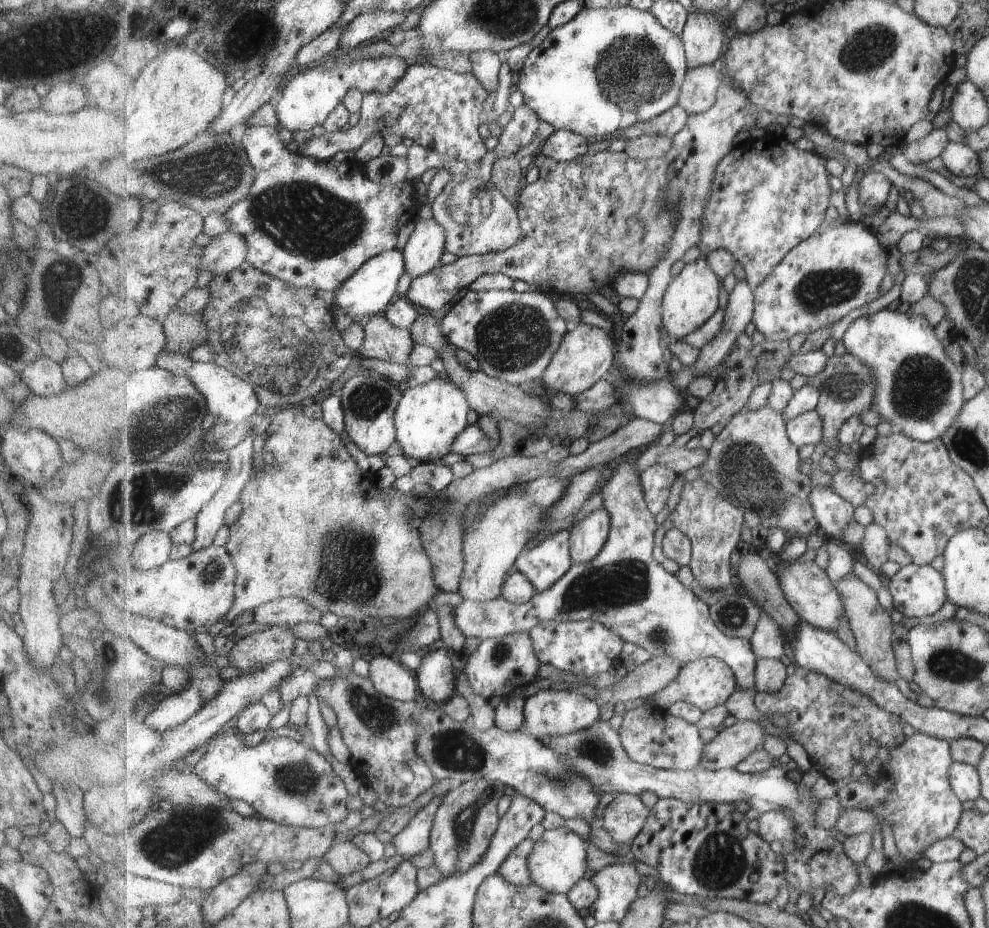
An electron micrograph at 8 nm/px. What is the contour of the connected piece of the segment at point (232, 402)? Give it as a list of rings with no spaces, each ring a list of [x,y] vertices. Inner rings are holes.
[[[164,349],[163,353],[159,354],[157,366],[169,370],[178,377],[193,380],[193,384],[199,388],[199,391],[206,398],[208,411],[212,413],[217,423],[241,424],[248,419],[254,420],[264,411],[261,405],[260,392],[257,392],[243,378],[233,374],[231,370],[218,366],[213,361],[203,363],[192,359],[191,356],[184,356],[177,352],[167,352]]]

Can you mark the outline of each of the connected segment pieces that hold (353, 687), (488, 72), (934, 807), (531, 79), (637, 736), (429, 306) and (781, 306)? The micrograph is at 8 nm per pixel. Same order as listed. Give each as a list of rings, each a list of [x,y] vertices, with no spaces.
[[[310,670],[299,672],[297,676],[289,678],[289,682],[283,682],[280,688],[282,701],[287,705],[299,696],[309,697],[313,694],[327,704],[338,717],[342,739],[353,760],[373,770],[373,774],[367,778],[378,799],[394,809],[407,806],[438,782],[428,763],[417,752],[419,732],[415,712],[423,710],[426,701],[419,699],[407,702],[388,698],[377,691],[369,676],[359,676],[354,672],[350,674],[345,677],[319,678]]]
[[[479,50],[470,55],[473,74],[481,84],[487,88],[489,96],[497,94],[501,90],[501,58],[497,52],[491,50]]]
[[[917,731],[890,751],[889,760],[879,767],[881,784],[878,777],[875,780],[865,775],[855,782],[850,780],[837,792],[839,805],[849,809],[861,808],[885,818],[893,826],[900,854],[914,865],[925,856],[925,850],[933,842],[950,838],[963,817],[963,802],[950,782],[949,768],[953,762],[950,742]]]
[[[626,5],[617,9],[597,8],[591,9],[586,7],[574,20],[571,20],[564,26],[553,29],[544,41],[538,45],[527,58],[525,68],[521,70],[517,89],[524,98],[524,103],[529,106],[535,113],[537,120],[545,121],[552,125],[556,130],[573,130],[588,138],[599,138],[599,136],[613,136],[617,132],[629,130],[631,126],[639,122],[649,122],[667,112],[676,105],[682,94],[683,84],[686,82],[687,72],[689,70],[689,60],[687,60],[686,47],[684,46],[681,35],[667,30],[665,26],[659,23],[655,14],[650,11],[643,11],[633,6]]]
[[[648,704],[627,711],[618,730],[630,760],[657,769],[693,771],[700,768],[708,746],[701,738],[699,729],[699,726],[677,718],[661,706]]]
[[[605,150],[558,162],[541,153],[533,158],[532,164],[539,169],[540,177],[535,183],[526,185],[519,196],[517,208],[523,232],[521,240],[509,250],[459,257],[452,264],[412,279],[405,295],[421,311],[432,313],[445,308],[457,300],[461,290],[469,289],[475,280],[485,274],[502,273],[513,281],[524,281],[531,288],[543,286],[561,294],[586,295],[599,293],[605,286],[613,287],[623,272],[649,274],[663,260],[667,254],[667,244],[671,242],[675,226],[679,224],[679,218],[663,208],[667,200],[667,186],[671,182],[667,156],[635,160],[627,152]]]
[[[831,221],[821,226],[807,241],[801,242],[783,262],[754,289],[755,311],[753,325],[766,341],[788,341],[797,333],[811,334],[822,328],[832,327],[852,310],[873,302],[881,295],[881,282],[887,275],[887,253],[875,232],[864,222],[845,221],[834,226]]]

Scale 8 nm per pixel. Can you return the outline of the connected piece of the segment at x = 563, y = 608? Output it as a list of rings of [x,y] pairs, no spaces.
[[[637,454],[630,455],[614,464],[608,473],[605,485],[601,488],[603,494],[603,506],[611,516],[610,537],[601,554],[593,562],[587,564],[574,564],[574,566],[554,586],[545,592],[538,592],[530,602],[513,604],[507,598],[500,597],[495,600],[467,600],[453,608],[455,624],[459,624],[465,637],[476,637],[482,640],[503,637],[515,632],[530,632],[543,622],[567,622],[593,620],[601,622],[603,626],[611,628],[611,631],[619,634],[626,642],[631,642],[646,649],[651,658],[657,656],[671,656],[679,658],[679,662],[694,662],[701,658],[716,657],[727,662],[737,676],[739,688],[749,694],[757,694],[756,688],[756,655],[750,640],[738,637],[726,636],[715,624],[710,614],[710,605],[699,598],[692,588],[687,588],[677,576],[667,572],[655,558],[653,558],[653,546],[655,548],[655,532],[657,532],[657,520],[651,512],[645,499],[645,488],[641,473],[635,470]]]

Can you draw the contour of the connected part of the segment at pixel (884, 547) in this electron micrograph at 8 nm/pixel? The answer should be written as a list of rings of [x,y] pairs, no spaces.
[[[872,522],[866,526],[865,538],[861,544],[861,558],[874,572],[879,572],[879,568],[889,561],[889,546],[891,540],[883,526]]]

